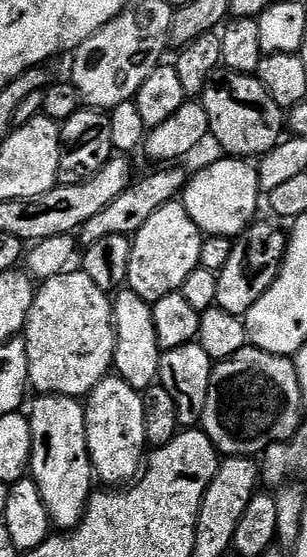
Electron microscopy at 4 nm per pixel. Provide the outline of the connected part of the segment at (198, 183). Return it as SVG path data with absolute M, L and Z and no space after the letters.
M226 156L225 161L213 161L206 169L188 178L183 190L183 204L187 215L199 226L202 234L211 237L241 236L254 224L257 204L262 204L263 194L257 170L248 160Z

